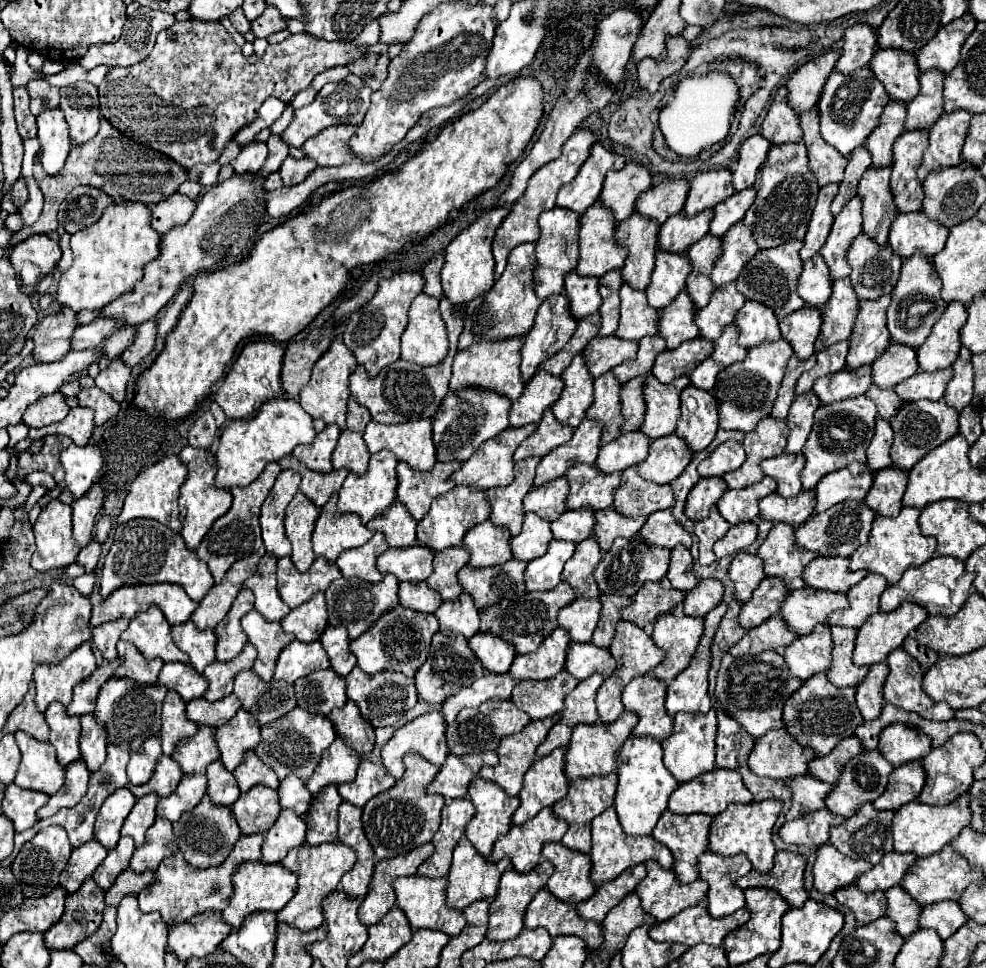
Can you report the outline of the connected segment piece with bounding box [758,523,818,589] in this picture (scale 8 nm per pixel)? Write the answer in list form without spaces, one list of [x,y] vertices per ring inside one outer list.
[[[776,523],[766,541],[758,549],[760,559],[764,561],[766,575],[784,577],[790,589],[802,589],[806,583],[802,581],[804,567],[818,557],[814,551],[806,551],[794,541],[794,527]]]

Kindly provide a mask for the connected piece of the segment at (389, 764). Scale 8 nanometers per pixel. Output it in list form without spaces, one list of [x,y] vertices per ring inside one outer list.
[[[436,709],[432,713],[420,715],[406,725],[402,725],[392,739],[382,747],[382,765],[386,771],[400,779],[404,773],[404,755],[408,751],[420,753],[434,765],[442,765],[448,757],[446,745],[446,721],[442,721],[442,713]]]

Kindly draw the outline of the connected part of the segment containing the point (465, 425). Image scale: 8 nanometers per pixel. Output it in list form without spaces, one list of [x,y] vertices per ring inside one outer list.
[[[462,389],[462,393],[446,393],[442,405],[432,417],[434,423],[434,445],[438,451],[438,461],[466,461],[484,441],[496,437],[510,427],[510,399],[500,393],[490,393],[488,389]]]

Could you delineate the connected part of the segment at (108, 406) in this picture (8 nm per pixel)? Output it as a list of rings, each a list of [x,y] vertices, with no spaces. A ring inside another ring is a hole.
[[[98,387],[82,389],[76,399],[78,399],[80,407],[88,407],[94,411],[94,425],[106,423],[118,411],[118,403]]]

